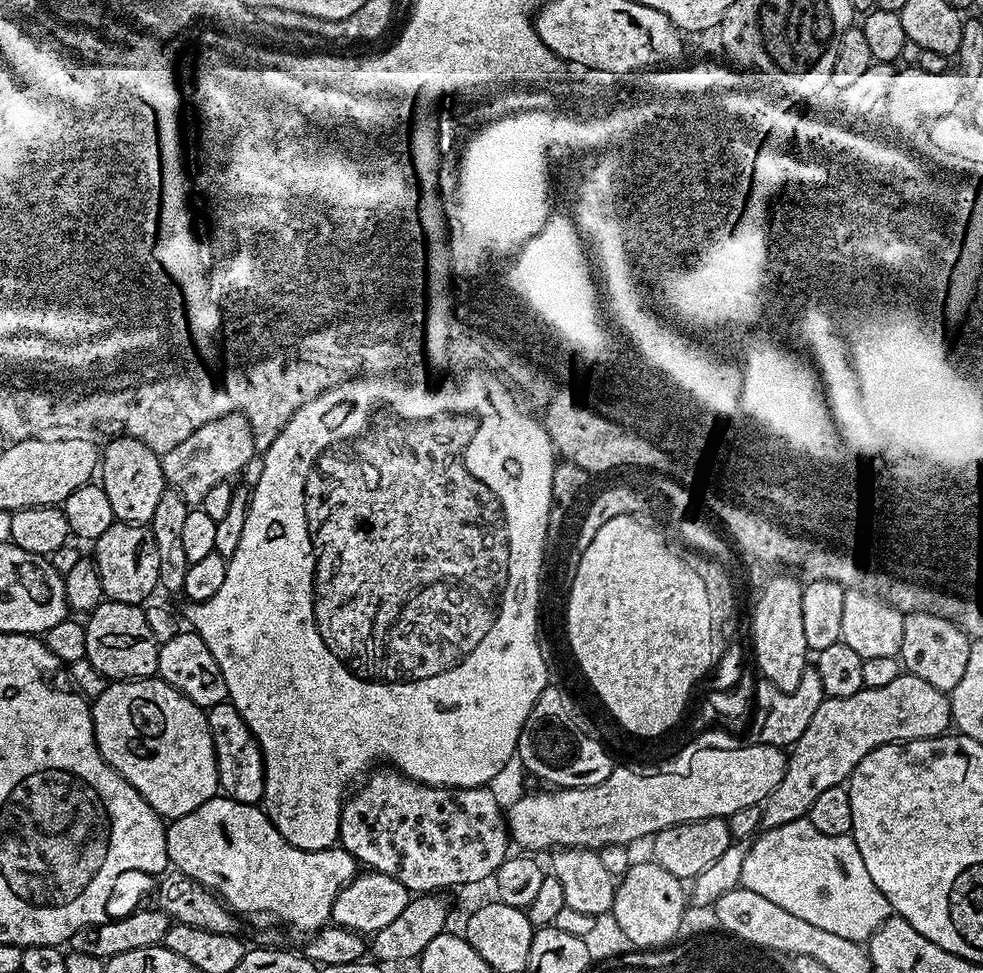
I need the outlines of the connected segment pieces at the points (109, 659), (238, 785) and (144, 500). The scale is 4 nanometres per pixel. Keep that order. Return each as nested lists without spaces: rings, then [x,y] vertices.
[[[105,599],[93,612],[87,613],[86,659],[109,681],[147,680],[157,675],[160,645],[146,622],[143,607]]]
[[[230,702],[210,706],[206,711],[216,751],[219,791],[240,804],[259,805],[264,795],[264,753],[260,751],[260,744],[252,735],[250,726]]]
[[[132,434],[115,435],[106,444],[98,456],[98,483],[106,498],[110,498],[113,517],[125,524],[147,525],[166,487],[156,448]]]

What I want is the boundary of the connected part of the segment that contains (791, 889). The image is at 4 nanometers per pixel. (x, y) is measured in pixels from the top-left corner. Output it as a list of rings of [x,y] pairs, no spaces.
[[[801,818],[777,828],[764,828],[747,845],[747,850],[740,884],[749,892],[762,894],[764,900],[774,902],[774,906],[786,910],[789,916],[802,918],[804,924],[818,926],[820,932],[839,934],[843,940],[866,942],[890,915],[886,894],[874,886],[874,878],[870,878],[870,870],[866,870],[866,862],[862,862],[862,854],[851,835],[822,834],[822,830],[814,830],[807,818]]]

